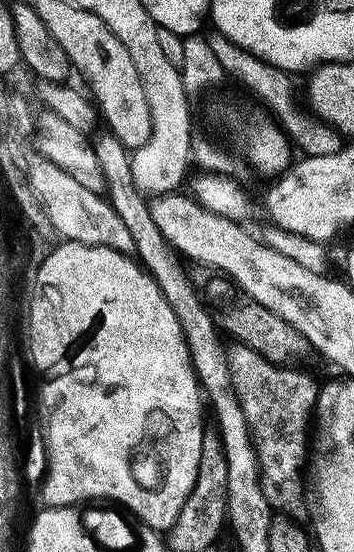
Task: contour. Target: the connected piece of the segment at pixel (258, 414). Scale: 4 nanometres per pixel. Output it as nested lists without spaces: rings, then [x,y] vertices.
[[[245,345],[229,348],[230,375],[250,426],[257,451],[264,496],[275,512],[301,520],[308,511],[308,483],[304,472],[312,451],[312,424],[318,410],[320,383],[306,371],[271,363]]]

